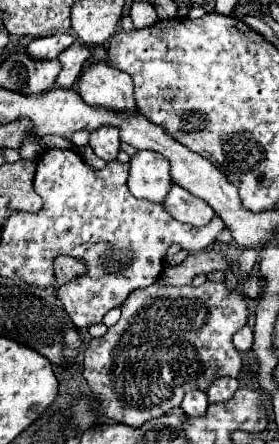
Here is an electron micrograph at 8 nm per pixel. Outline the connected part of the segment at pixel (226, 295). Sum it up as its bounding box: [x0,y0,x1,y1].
[83,248,258,427]

